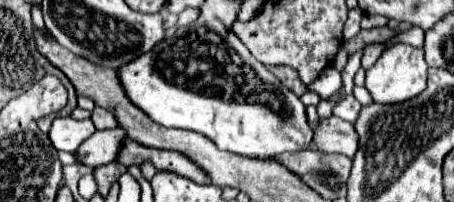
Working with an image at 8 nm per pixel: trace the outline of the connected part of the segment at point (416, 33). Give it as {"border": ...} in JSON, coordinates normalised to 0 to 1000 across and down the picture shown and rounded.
{"border":[[[910,129],[894,158],[877,163],[868,193],[852,203],[848,223],[857,233],[859,223],[883,208],[901,218],[907,233],[930,238],[934,218],[934,173],[936,163],[925,134]]]}

